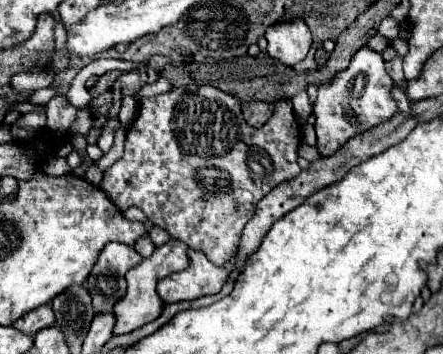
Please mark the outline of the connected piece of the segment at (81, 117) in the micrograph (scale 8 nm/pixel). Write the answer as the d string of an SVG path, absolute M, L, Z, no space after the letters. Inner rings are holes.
M80 109L76 123L70 127L68 133L82 133L82 135L86 135L90 131L90 125L92 125L92 115L88 111Z

